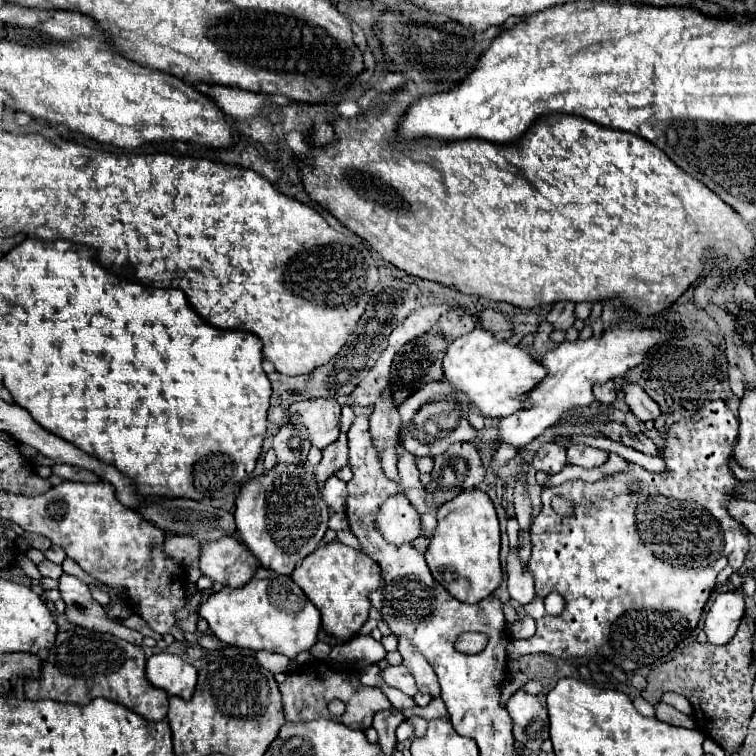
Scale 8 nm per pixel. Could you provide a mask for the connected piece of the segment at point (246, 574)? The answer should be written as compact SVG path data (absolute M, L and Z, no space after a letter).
M235 537L201 543L199 571L217 585L243 587L253 577L257 567L259 563L255 557Z

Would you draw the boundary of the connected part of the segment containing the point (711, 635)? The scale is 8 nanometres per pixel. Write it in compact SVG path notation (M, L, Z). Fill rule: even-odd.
M719 593L705 617L705 633L709 643L725 645L737 631L745 613L741 593Z

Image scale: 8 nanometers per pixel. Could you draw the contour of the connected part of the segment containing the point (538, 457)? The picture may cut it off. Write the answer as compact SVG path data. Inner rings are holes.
M547 441L541 445L541 449L533 455L531 465L537 471L547 471L547 473L559 473L565 465L565 447L557 441Z

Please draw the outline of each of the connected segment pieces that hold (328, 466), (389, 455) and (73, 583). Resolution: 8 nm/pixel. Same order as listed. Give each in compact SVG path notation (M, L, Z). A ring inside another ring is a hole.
M341 433L339 439L323 451L323 459L321 459L321 463L317 465L315 479L317 479L319 487L327 481L329 475L337 473L337 471L339 471L341 467L345 467L345 465L347 465L347 435Z
M377 399L375 403L375 409L369 417L369 433L371 433L371 439L373 439L373 445L377 447L377 453L379 453L379 461L381 461L381 467L383 471L397 471L397 447L399 447L399 415L395 411L397 403L393 403L391 399Z
M61 575L59 579L59 591L61 591L61 599L65 601L65 617L69 619L69 623L79 625L83 629L89 631L99 631L99 633L111 633L123 641L135 643L135 645L143 645L143 635L139 631L133 631L125 625L121 625L119 621L111 619L105 611L103 605L99 605L93 597L89 587L71 577L71 575Z

